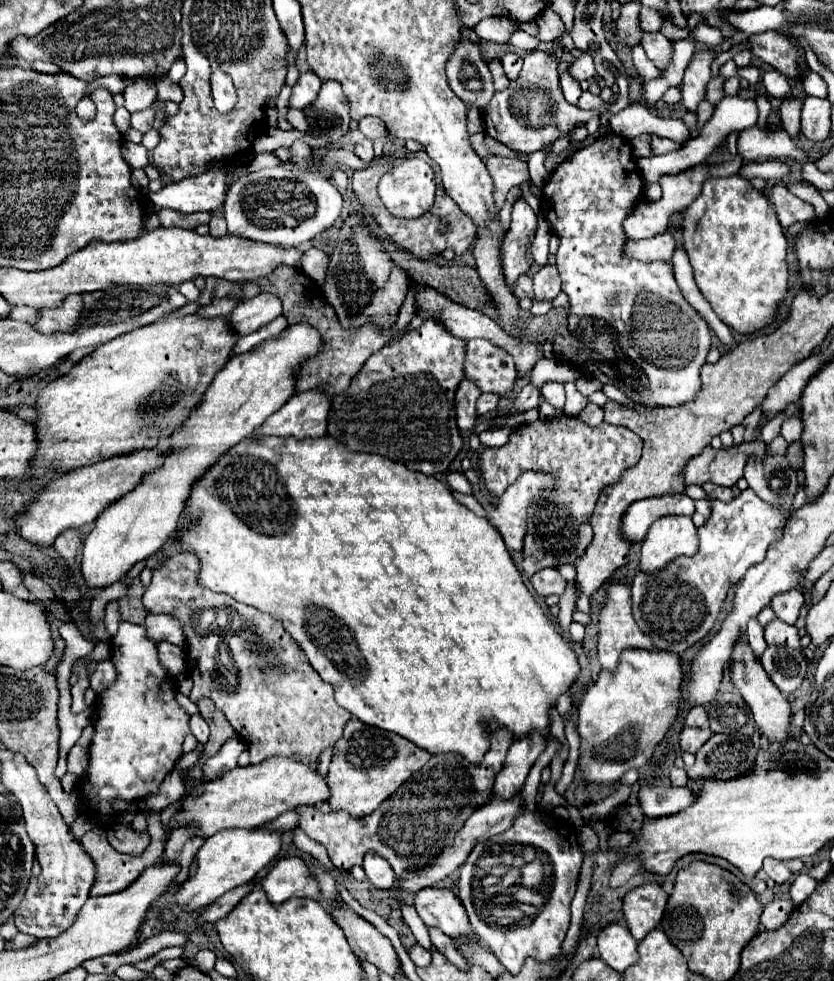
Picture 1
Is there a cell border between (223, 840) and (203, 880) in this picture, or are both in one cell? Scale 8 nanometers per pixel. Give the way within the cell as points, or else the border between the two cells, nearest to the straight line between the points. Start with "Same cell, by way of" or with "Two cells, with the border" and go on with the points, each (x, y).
Same cell, by way of (221, 861)

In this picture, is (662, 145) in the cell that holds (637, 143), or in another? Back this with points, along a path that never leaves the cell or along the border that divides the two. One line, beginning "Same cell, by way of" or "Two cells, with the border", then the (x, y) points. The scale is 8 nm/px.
Two cells, with the border (651, 134), (651, 152), (653, 153), (653, 155)

